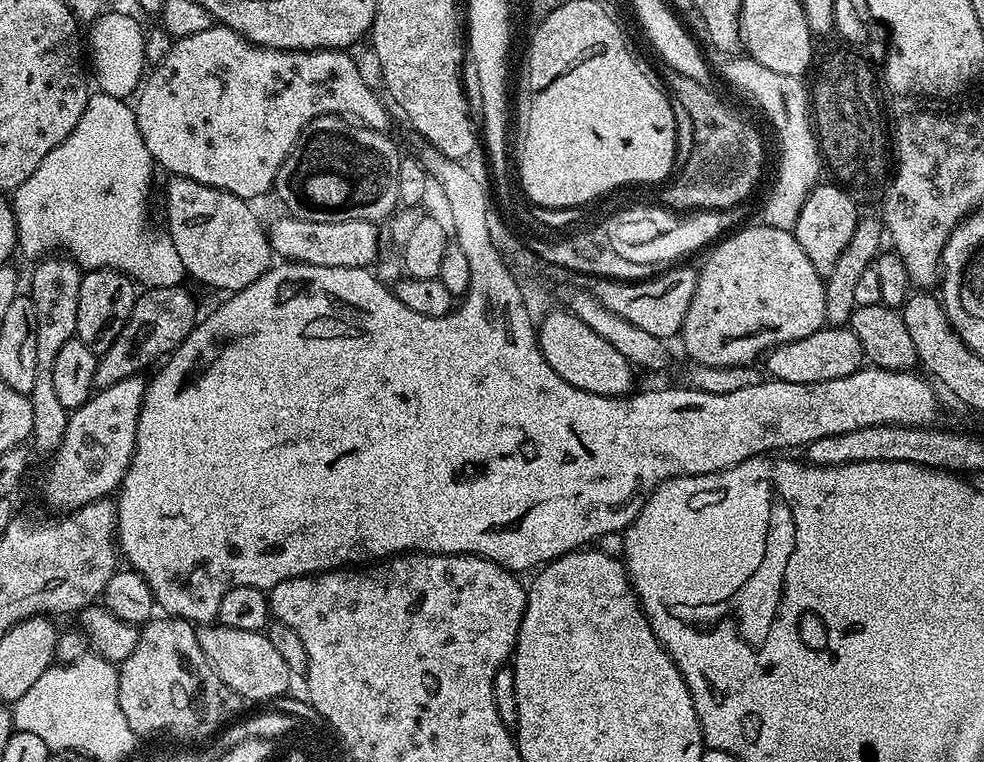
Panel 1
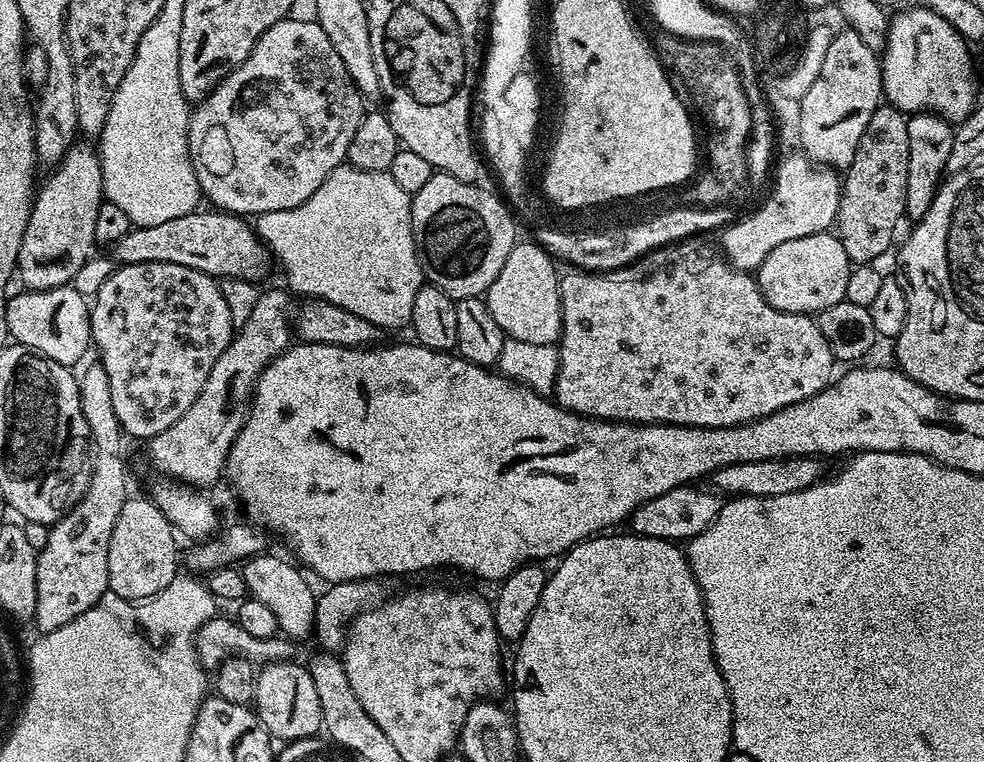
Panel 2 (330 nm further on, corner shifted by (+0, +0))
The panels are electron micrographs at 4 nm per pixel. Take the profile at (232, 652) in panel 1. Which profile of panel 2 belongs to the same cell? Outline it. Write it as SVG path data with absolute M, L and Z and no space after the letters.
M292 660L263 665L256 673L254 711L268 735L280 742L310 739L321 731L321 703L309 669Z

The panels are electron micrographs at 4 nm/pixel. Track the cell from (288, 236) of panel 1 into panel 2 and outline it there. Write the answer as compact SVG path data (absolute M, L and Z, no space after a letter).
M197 210L190 214L184 214L182 218L172 218L170 222L161 222L159 226L146 226L145 228L131 227L128 229L122 238L118 240L116 244L111 245L110 252L116 259L117 265L122 264L145 264L146 262L174 262L174 266L190 266L190 270L198 270L202 274L207 276L215 276L217 278L223 278L223 276L229 276L232 280L260 280L268 271L271 270L272 264L274 268L274 257L271 252L268 251L267 246L260 240L260 235L257 234L255 227L245 217L237 216L230 212L221 212L219 210Z

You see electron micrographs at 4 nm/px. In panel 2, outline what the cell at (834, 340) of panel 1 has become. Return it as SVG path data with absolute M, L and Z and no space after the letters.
M689 238L677 243L675 246L669 247L663 254L656 254L651 258L641 258L629 264L626 268L617 268L613 271L597 271L595 274L591 271L572 270L569 276L566 276L566 274L560 276L560 301L562 302L562 310L564 311L564 329L560 332L560 339L558 341L560 370L557 373L556 387L554 389L555 403L565 408L567 412L577 412L579 416L587 416L594 420L610 420L621 424L685 424L687 428L733 428L739 424L753 424L755 420L761 420L775 412L782 411L786 407L792 407L803 400L809 400L811 396L818 395L823 388L827 388L829 384L833 383L832 364L834 365L834 357L830 346L826 346L826 338L822 338L822 330L818 330L815 319L808 314L799 316L793 312L774 310L774 306L770 306L764 301L762 290L756 284L755 275L746 272L737 272L724 259L719 247L715 243L703 244L700 240L703 239Z

